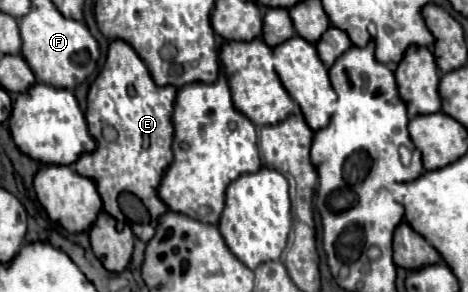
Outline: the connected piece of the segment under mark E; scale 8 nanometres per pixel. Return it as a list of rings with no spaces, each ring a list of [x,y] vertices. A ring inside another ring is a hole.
[[[113,40],[107,52],[105,66],[97,80],[91,84],[87,94],[87,124],[91,136],[95,136],[95,150],[83,154],[75,162],[75,170],[81,176],[93,178],[101,200],[103,210],[117,220],[125,222],[125,216],[119,208],[119,194],[131,192],[143,200],[143,204],[151,212],[151,222],[147,226],[143,224],[131,224],[133,234],[149,242],[155,236],[155,230],[159,226],[159,218],[167,212],[165,202],[159,198],[157,190],[161,184],[161,178],[169,164],[173,162],[173,104],[177,98],[177,88],[167,86],[161,88],[153,82],[145,62],[137,56],[137,52],[123,40]],[[105,128],[115,128],[117,138],[107,140],[103,136]]]

